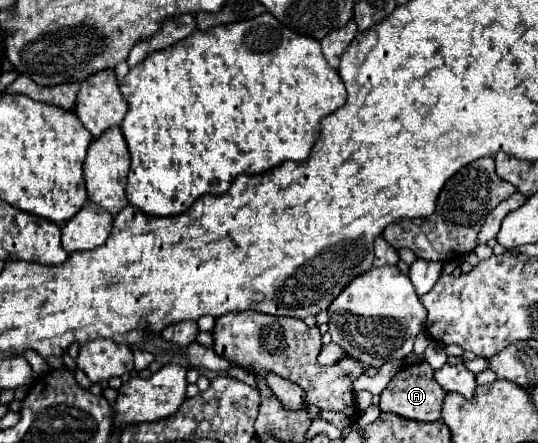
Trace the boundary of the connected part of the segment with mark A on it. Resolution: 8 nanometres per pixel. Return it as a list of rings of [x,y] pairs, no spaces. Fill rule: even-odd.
[[[417,363],[417,365],[409,365],[405,369],[401,369],[385,387],[385,391],[381,393],[381,411],[383,413],[395,413],[401,415],[405,419],[413,419],[413,421],[439,421],[441,419],[441,405],[445,399],[445,391],[441,389],[441,385],[435,381],[433,377],[433,369],[429,367],[429,363]]]

